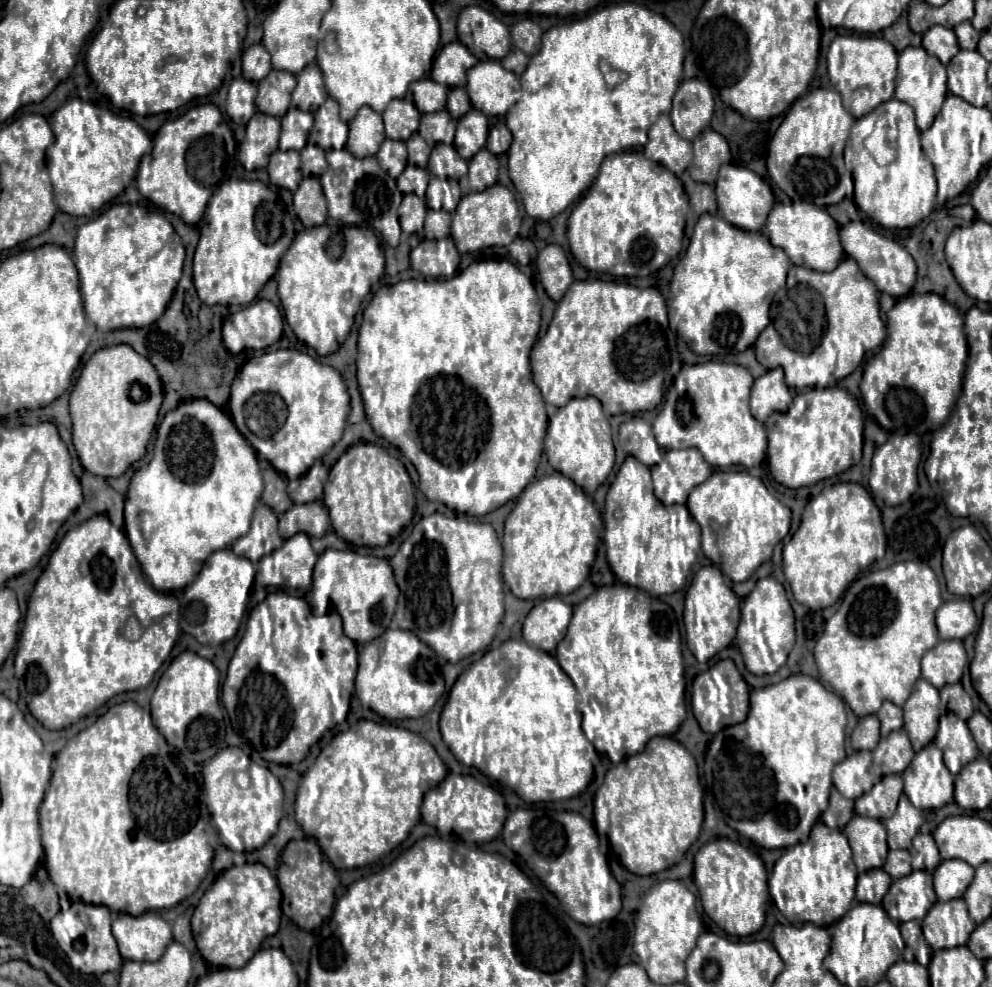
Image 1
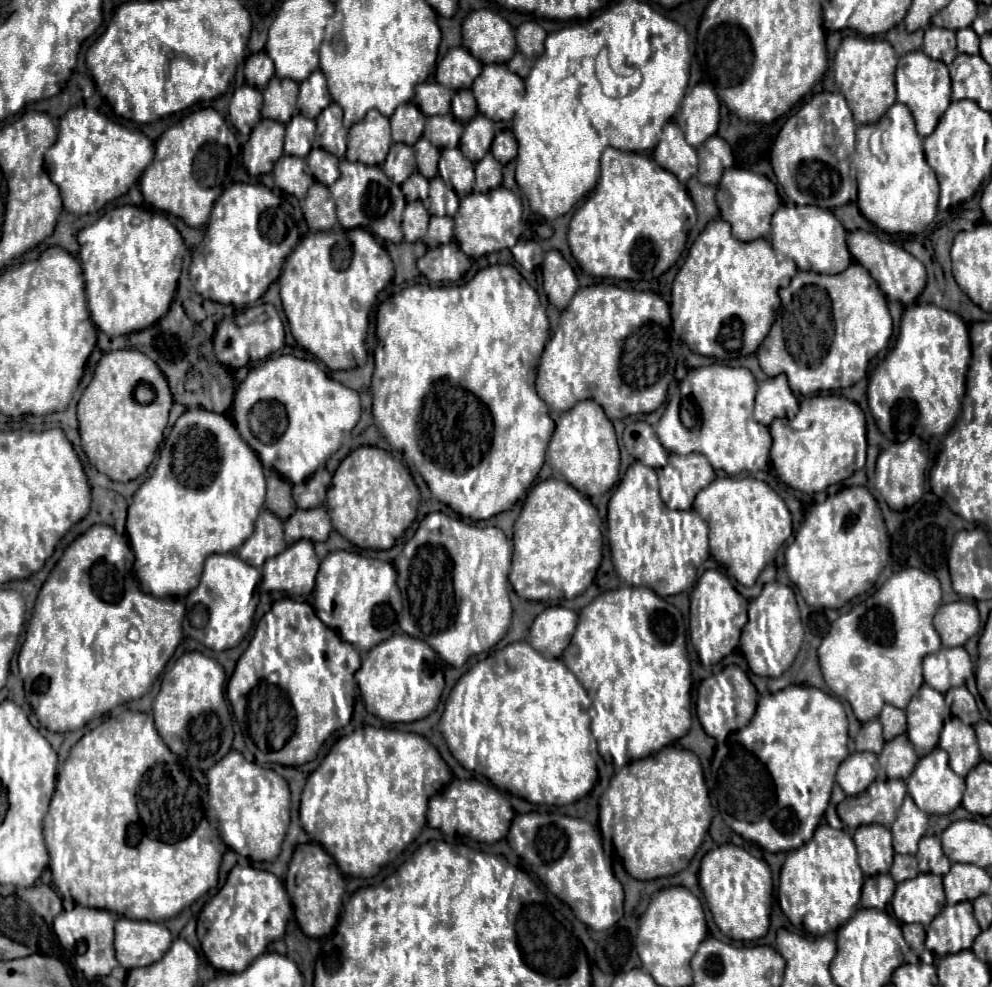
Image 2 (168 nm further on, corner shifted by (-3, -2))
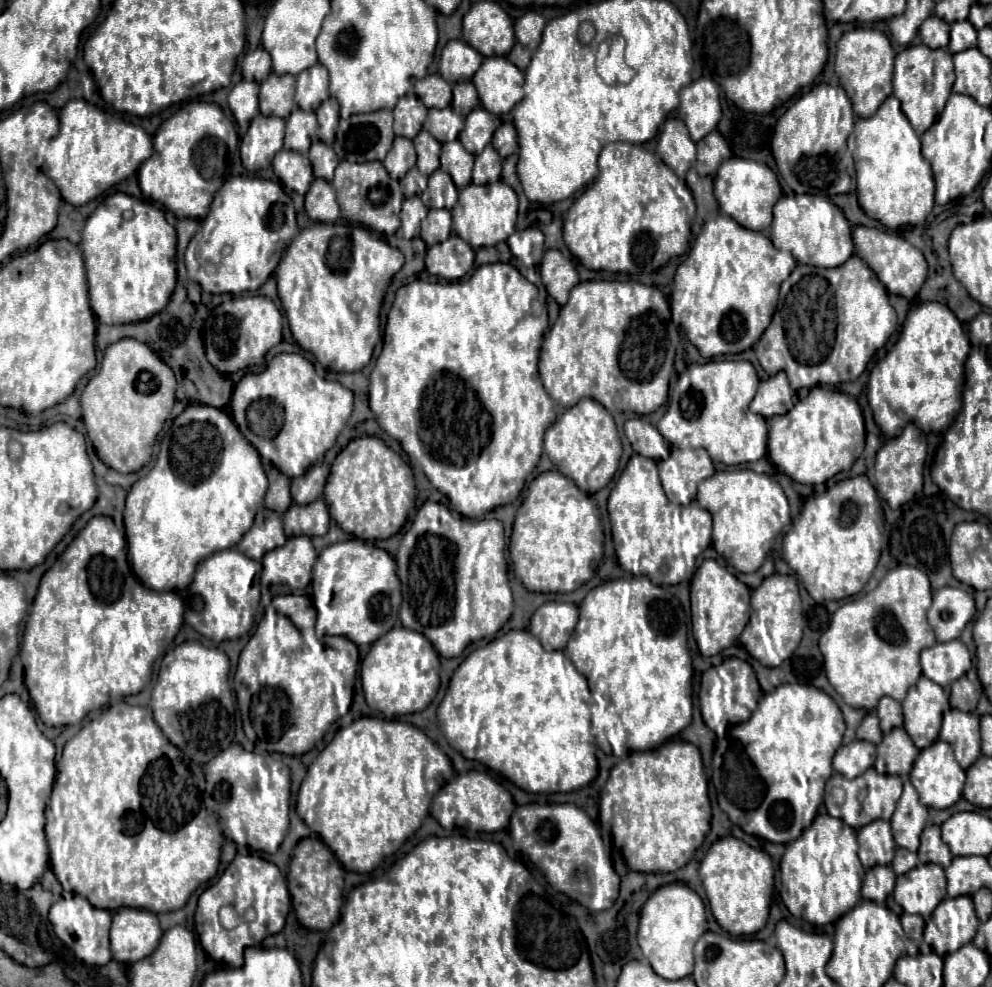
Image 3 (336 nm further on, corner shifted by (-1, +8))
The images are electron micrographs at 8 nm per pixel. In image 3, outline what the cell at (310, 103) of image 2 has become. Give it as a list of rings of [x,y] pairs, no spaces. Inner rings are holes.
[[[315,64],[309,70],[301,72],[297,76],[297,92],[295,92],[295,102],[299,104],[299,108],[315,112],[321,106],[321,102],[329,98],[327,82],[329,82],[327,70],[321,64]]]

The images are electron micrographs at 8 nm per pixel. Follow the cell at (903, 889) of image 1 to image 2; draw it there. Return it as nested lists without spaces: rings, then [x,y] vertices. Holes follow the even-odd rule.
[[[927,872],[901,882],[895,890],[891,906],[899,922],[919,922],[927,926],[945,906],[941,876]]]

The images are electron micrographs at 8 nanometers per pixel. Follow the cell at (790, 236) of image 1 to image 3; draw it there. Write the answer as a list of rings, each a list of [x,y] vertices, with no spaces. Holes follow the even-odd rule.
[[[784,194],[773,208],[773,226],[769,232],[773,246],[787,250],[799,264],[835,268],[853,256],[851,224],[827,196]]]

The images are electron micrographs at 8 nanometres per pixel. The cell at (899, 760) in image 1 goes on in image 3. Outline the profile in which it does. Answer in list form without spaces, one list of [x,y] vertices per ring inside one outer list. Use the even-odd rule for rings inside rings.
[[[893,728],[884,737],[877,746],[877,752],[884,752],[882,754],[884,758],[875,762],[875,770],[880,774],[885,774],[887,770],[887,774],[907,778],[919,754],[917,746],[913,746],[911,738],[905,734],[903,728]]]

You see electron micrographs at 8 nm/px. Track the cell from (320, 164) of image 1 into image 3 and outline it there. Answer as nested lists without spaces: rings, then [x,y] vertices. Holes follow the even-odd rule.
[[[313,140],[313,146],[309,150],[309,160],[313,164],[315,178],[325,178],[327,182],[333,180],[333,172],[335,172],[337,164],[339,164],[339,158],[335,156],[331,146],[327,146],[325,142]]]

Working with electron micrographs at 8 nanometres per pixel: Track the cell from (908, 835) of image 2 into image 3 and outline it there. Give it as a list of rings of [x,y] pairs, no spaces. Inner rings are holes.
[[[905,780],[903,794],[891,816],[891,828],[897,846],[917,852],[919,836],[921,830],[925,828],[925,822],[927,822],[927,806],[919,802],[919,794],[915,786],[909,780]]]

